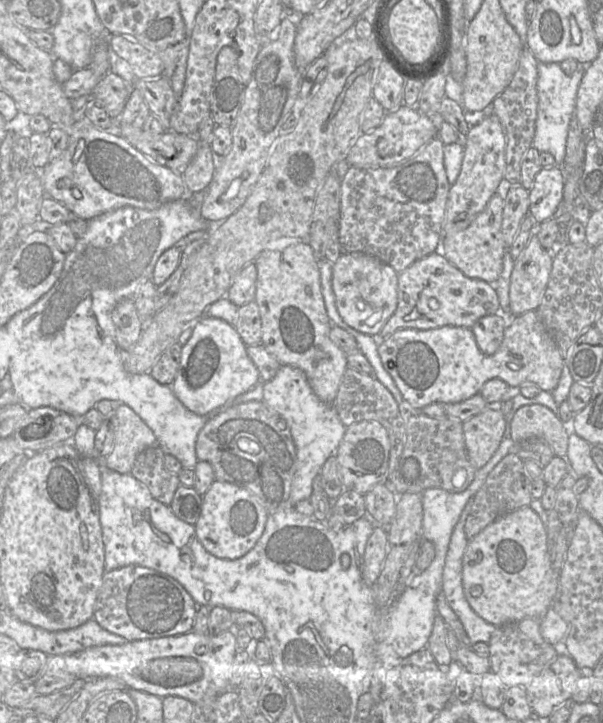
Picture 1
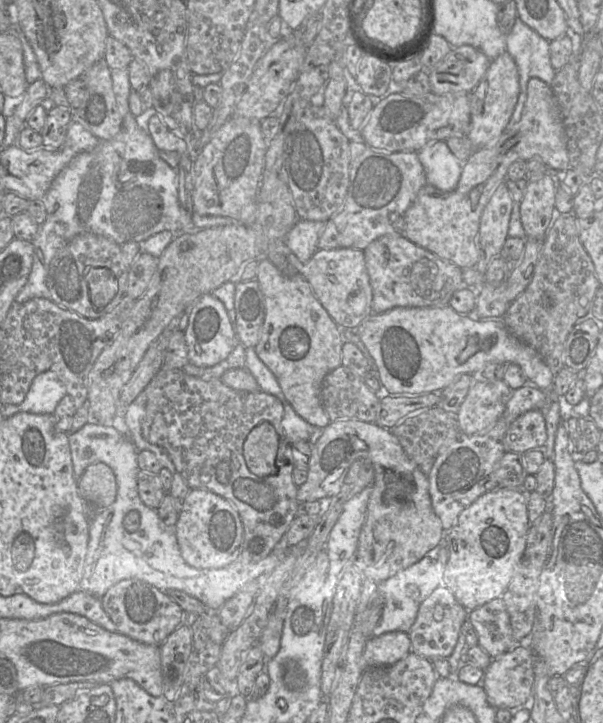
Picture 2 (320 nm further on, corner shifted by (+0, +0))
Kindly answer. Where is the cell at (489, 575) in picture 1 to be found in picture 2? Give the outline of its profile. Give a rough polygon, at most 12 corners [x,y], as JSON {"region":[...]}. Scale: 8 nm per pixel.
{"region":[[522,488],[486,491],[445,530],[443,583],[502,598],[530,528]]}

